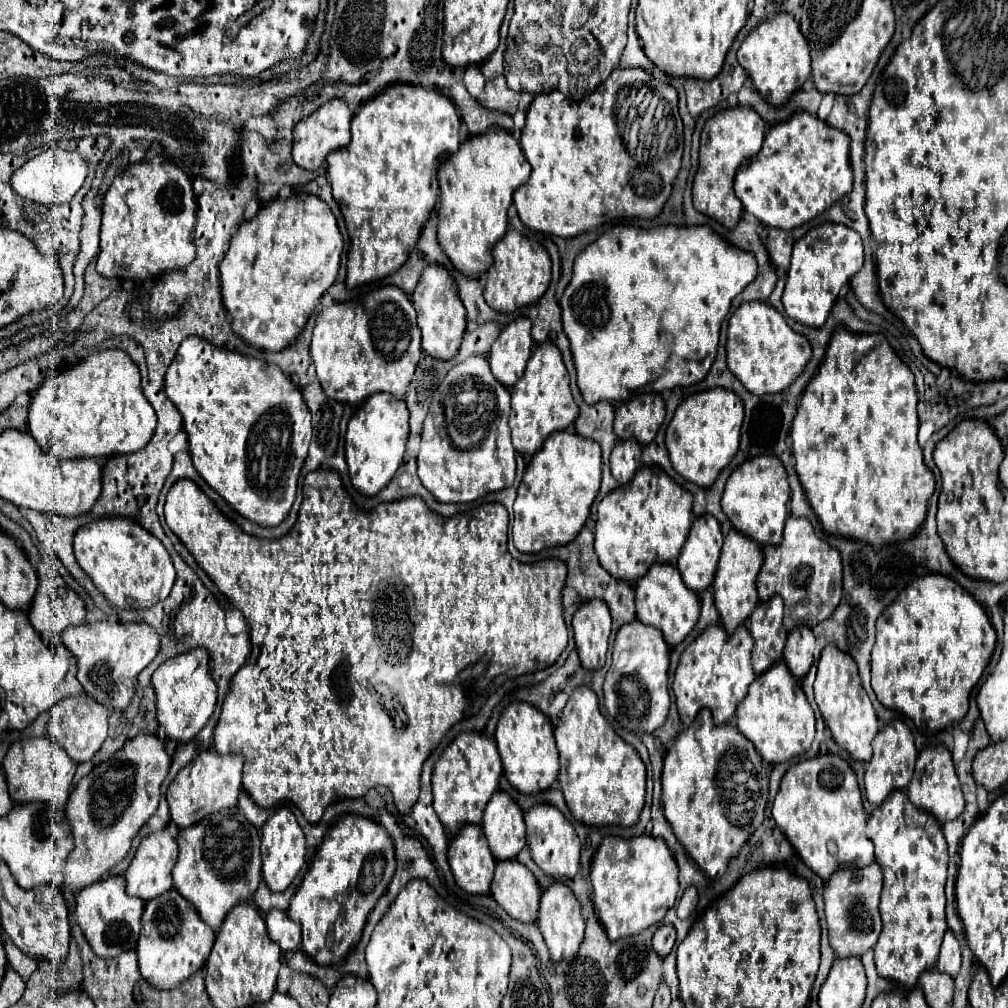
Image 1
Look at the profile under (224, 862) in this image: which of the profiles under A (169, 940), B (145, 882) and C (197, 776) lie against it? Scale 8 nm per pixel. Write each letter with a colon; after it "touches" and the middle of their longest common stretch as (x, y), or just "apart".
A: touches (196, 910)
B: touches (176, 862)
C: touches (208, 815)

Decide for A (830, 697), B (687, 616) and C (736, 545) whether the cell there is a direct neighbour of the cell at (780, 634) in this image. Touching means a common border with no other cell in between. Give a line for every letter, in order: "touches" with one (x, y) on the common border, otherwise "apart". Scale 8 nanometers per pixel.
A: apart
B: apart
C: touches (752, 613)

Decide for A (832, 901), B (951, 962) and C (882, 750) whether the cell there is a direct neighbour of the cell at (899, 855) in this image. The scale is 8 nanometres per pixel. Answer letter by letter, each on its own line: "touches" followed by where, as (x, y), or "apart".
A: touches (879, 901)
B: touches (939, 948)
C: touches (888, 795)

